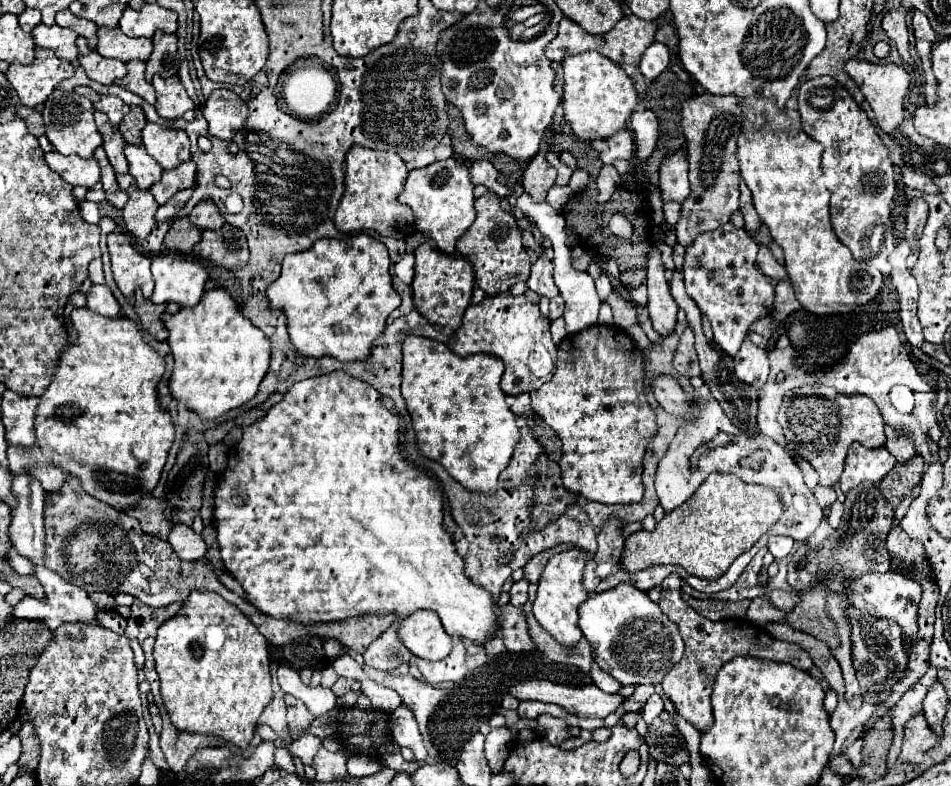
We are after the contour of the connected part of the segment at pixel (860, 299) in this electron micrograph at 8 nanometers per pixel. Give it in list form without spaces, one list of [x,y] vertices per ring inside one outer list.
[[[758,98],[758,100],[740,100],[740,108],[744,114],[742,120],[742,134],[738,138],[738,160],[740,172],[746,186],[752,192],[754,208],[760,220],[770,228],[774,242],[784,250],[786,258],[786,272],[790,282],[796,290],[798,302],[814,314],[844,314],[852,312],[856,306],[870,302],[880,286],[882,274],[874,268],[866,268],[864,264],[856,262],[850,250],[836,238],[830,216],[828,216],[828,200],[830,192],[822,184],[822,168],[820,156],[824,148],[804,134],[800,128],[800,114],[798,110],[778,110],[774,98]]]

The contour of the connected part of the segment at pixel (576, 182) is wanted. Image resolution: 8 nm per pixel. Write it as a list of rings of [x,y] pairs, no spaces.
[[[578,168],[574,171],[570,181],[569,186],[575,192],[578,193],[580,190],[586,188],[589,182],[589,174],[585,169]]]

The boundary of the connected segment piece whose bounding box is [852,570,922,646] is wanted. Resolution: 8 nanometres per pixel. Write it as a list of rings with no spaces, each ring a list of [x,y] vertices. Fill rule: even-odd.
[[[890,570],[884,574],[864,574],[854,580],[852,584],[852,602],[854,608],[868,612],[874,618],[886,618],[890,622],[896,622],[902,630],[904,644],[910,646],[916,640],[918,632],[918,602],[922,596],[922,588],[912,578],[904,576],[898,570]]]

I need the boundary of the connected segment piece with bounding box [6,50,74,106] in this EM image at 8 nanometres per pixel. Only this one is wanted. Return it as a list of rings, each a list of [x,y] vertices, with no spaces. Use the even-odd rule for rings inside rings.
[[[36,50],[32,64],[10,64],[6,70],[6,78],[18,92],[18,98],[24,106],[42,104],[52,90],[72,74],[74,66],[68,60],[60,60],[46,50]]]

